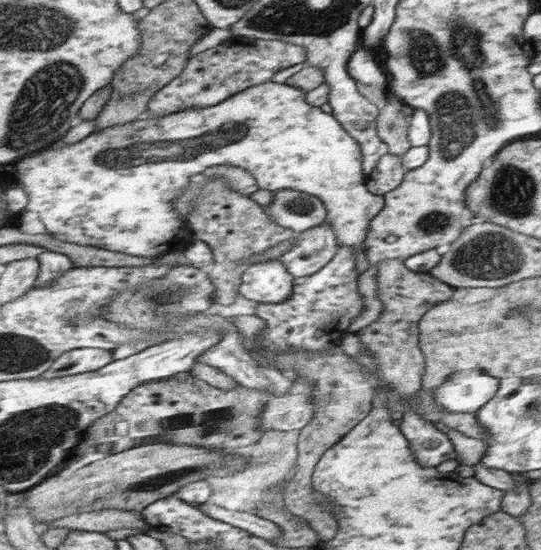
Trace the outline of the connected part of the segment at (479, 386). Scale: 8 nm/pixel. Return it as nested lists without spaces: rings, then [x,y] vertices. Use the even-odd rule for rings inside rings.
[[[477,369],[454,372],[433,389],[435,402],[455,414],[473,414],[498,394],[501,379]]]

